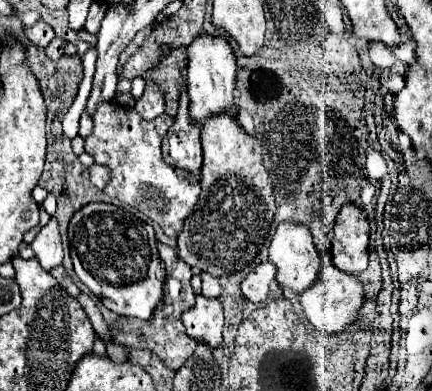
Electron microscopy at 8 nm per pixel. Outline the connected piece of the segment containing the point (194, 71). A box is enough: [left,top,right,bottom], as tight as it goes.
[187,35,235,125]

